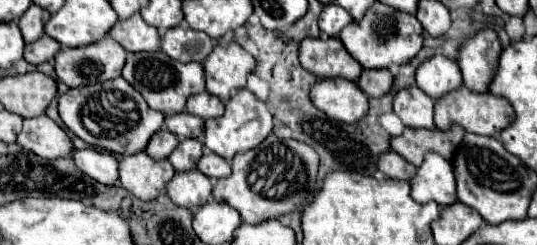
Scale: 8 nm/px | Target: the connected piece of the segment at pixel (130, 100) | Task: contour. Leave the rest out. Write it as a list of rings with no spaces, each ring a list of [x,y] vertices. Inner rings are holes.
[[[116,77],[112,81],[68,89],[58,97],[58,113],[64,125],[92,147],[106,149],[116,155],[130,155],[144,149],[152,133],[164,125],[164,115],[146,105],[144,97],[124,81]]]

